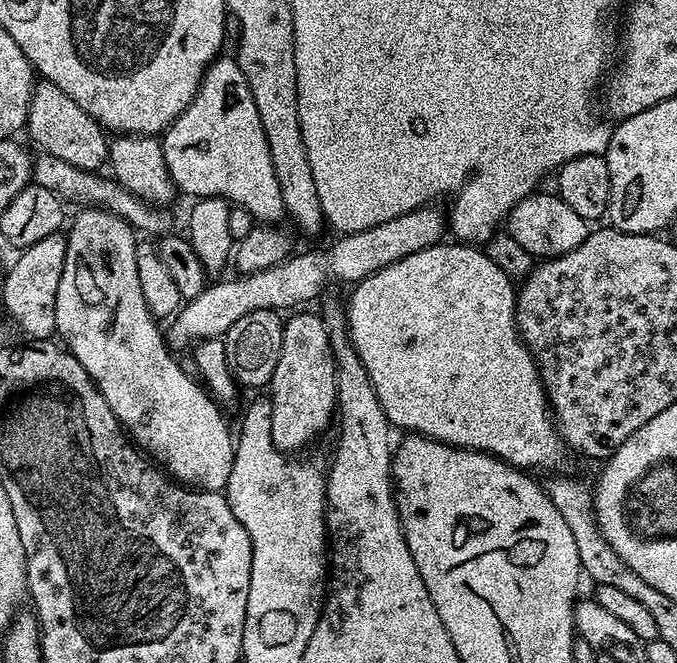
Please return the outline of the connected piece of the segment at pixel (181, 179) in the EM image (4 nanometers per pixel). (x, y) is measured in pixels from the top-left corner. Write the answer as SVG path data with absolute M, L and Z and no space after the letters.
M224 54L212 61L204 72L204 81L186 110L162 134L166 170L173 185L191 198L222 196L229 205L244 208L253 221L275 225L285 219L282 190L278 190L278 178L274 178L274 162L270 158L270 146L266 142L266 130L254 106L254 94L246 82L246 74L231 55Z

